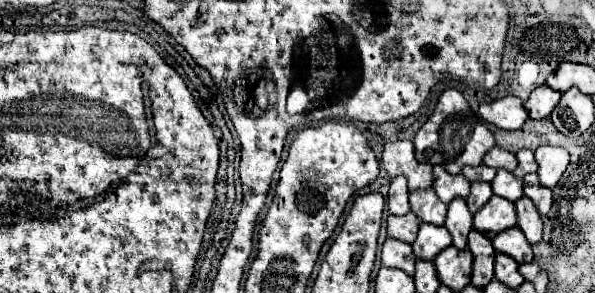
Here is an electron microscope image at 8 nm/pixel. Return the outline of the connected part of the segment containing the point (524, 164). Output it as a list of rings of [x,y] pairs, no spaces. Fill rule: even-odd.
[[[522,149],[522,151],[516,153],[516,157],[518,157],[518,167],[516,167],[516,171],[514,171],[516,177],[524,177],[524,175],[528,175],[528,173],[538,171],[538,163],[536,163],[536,159],[534,159],[534,151]]]

